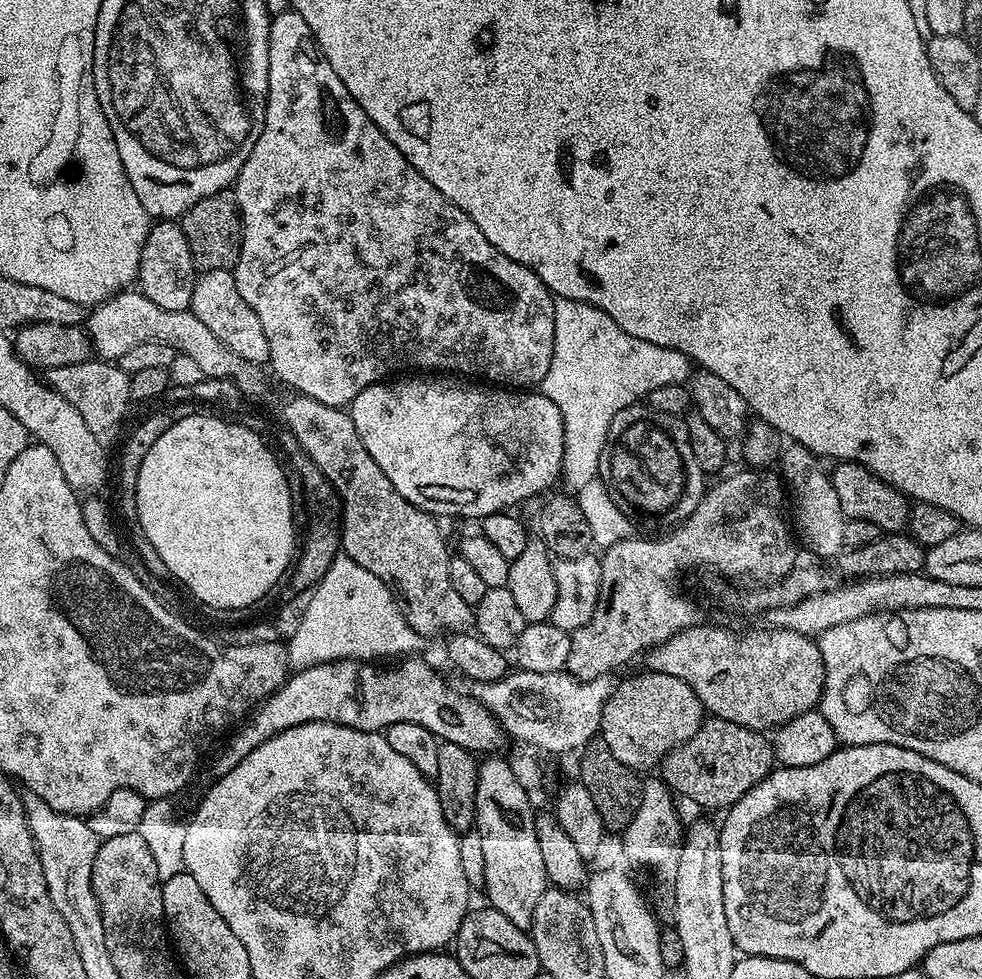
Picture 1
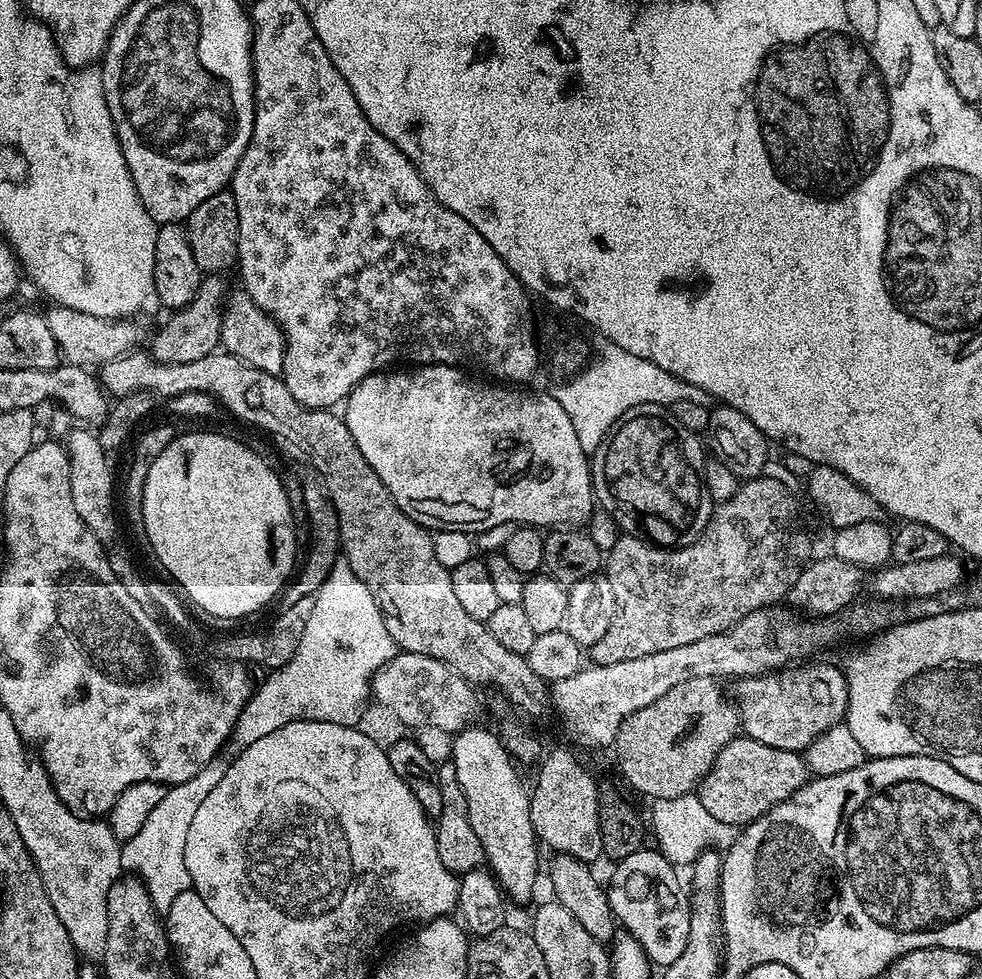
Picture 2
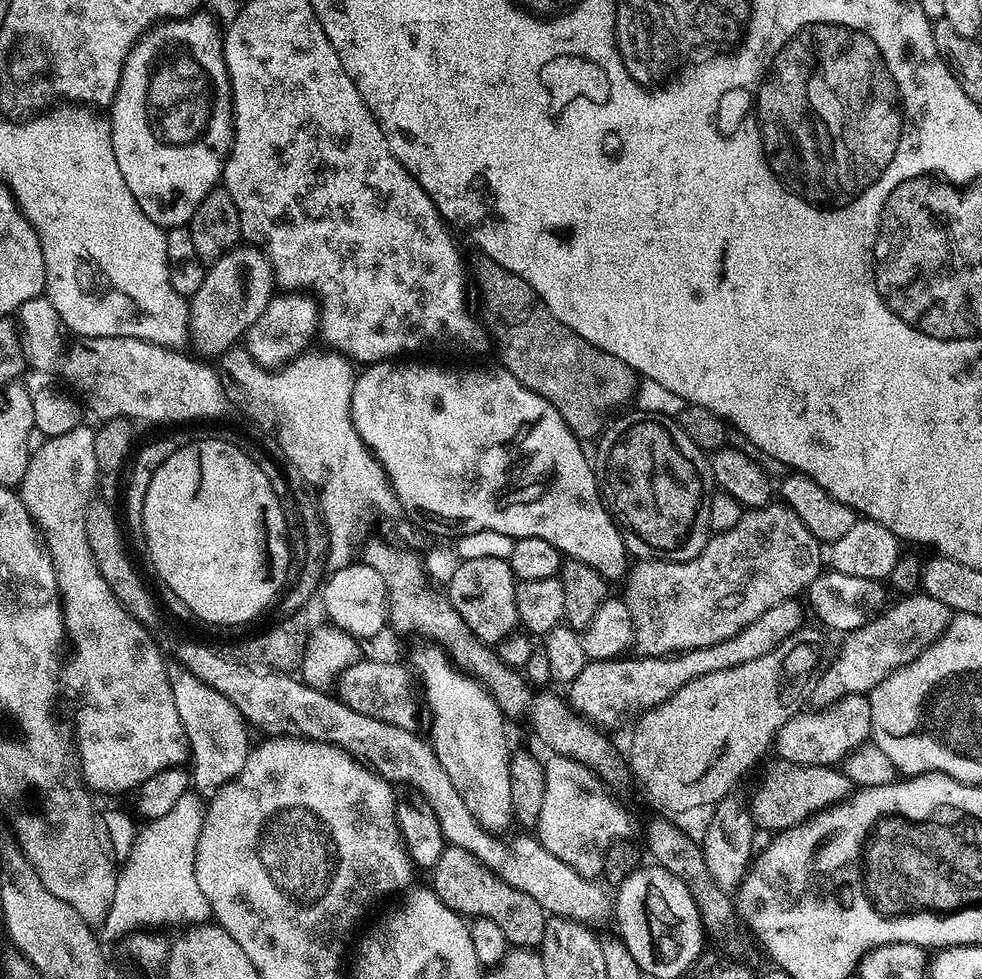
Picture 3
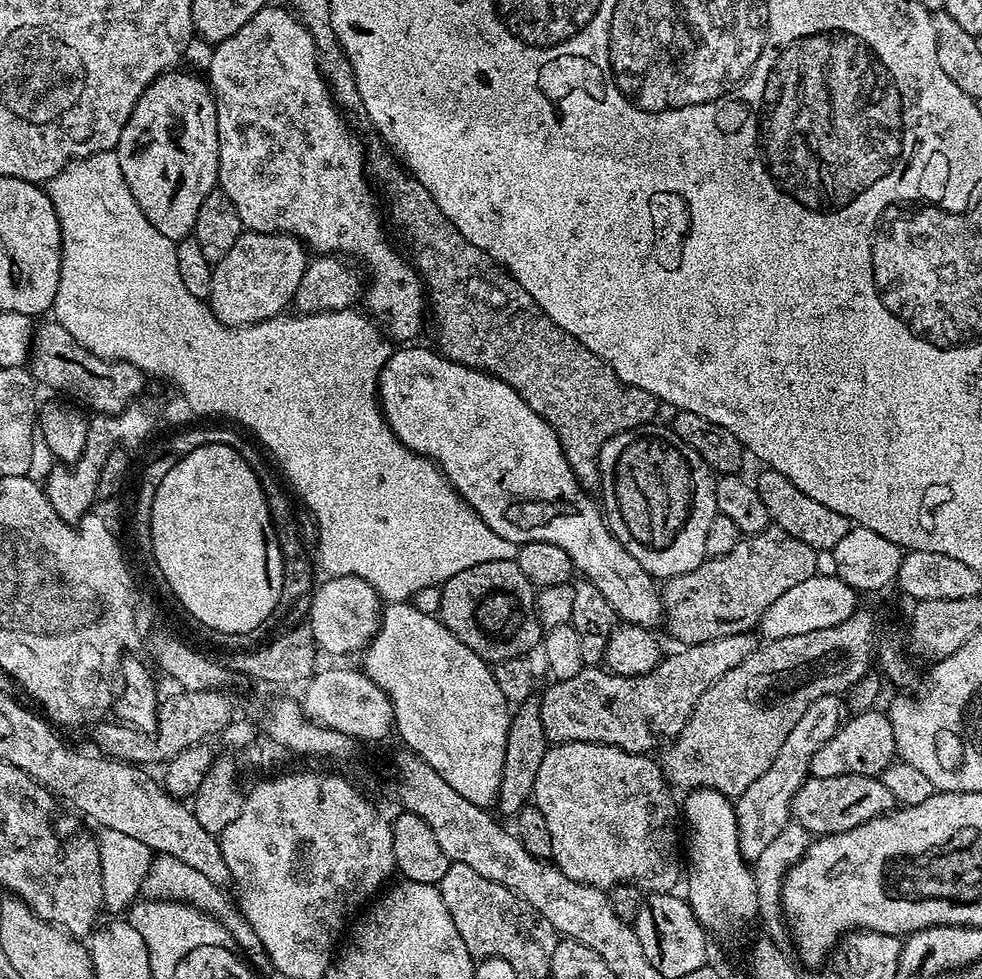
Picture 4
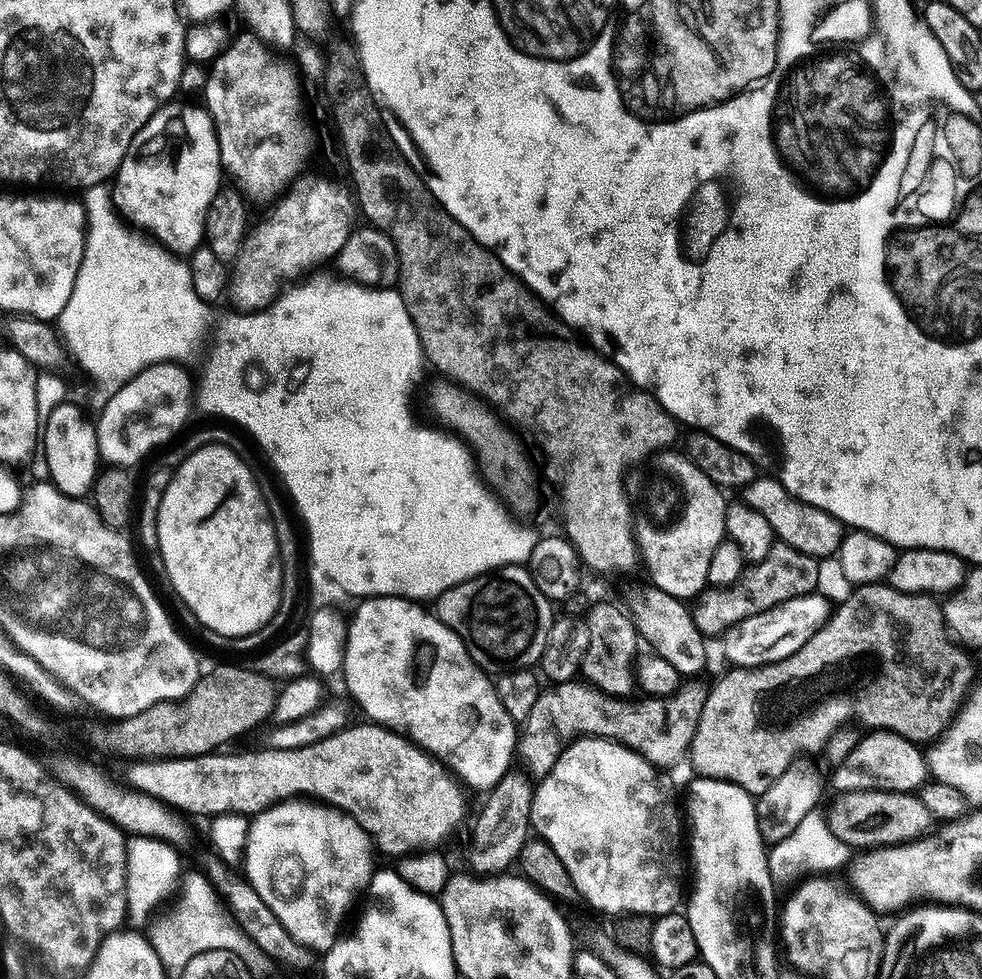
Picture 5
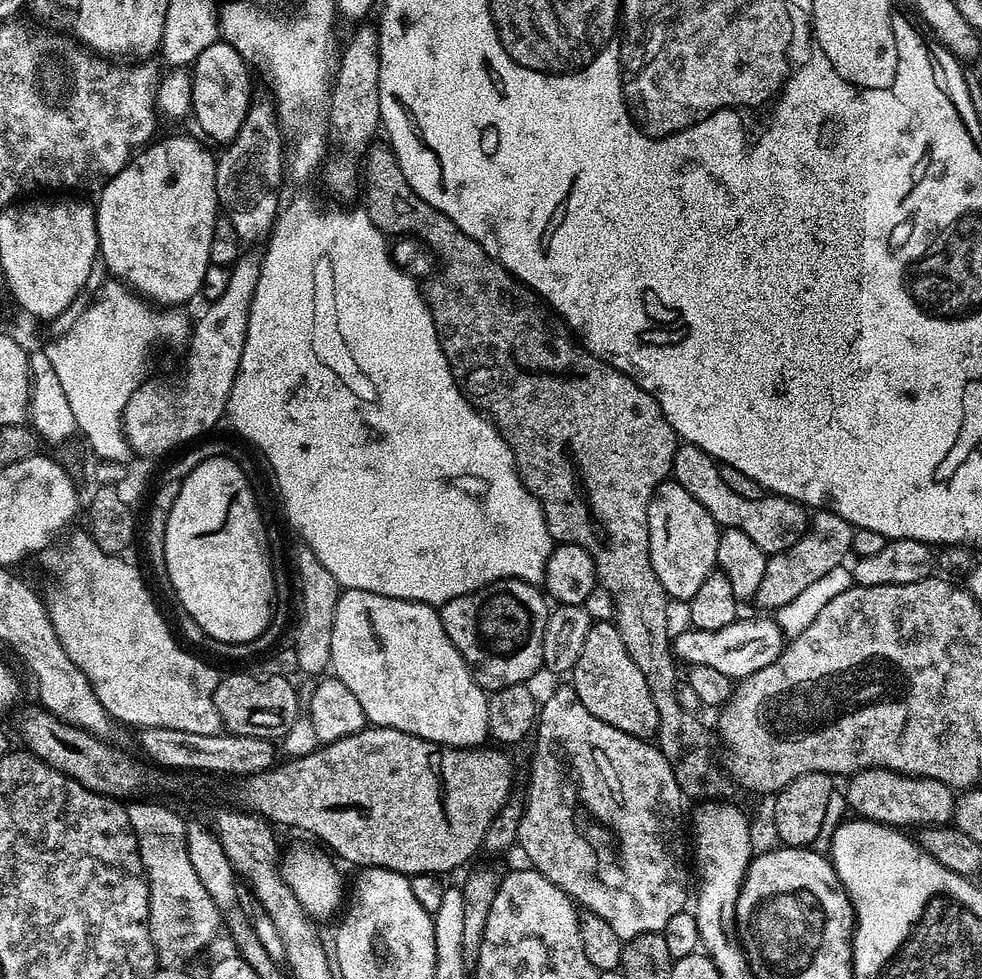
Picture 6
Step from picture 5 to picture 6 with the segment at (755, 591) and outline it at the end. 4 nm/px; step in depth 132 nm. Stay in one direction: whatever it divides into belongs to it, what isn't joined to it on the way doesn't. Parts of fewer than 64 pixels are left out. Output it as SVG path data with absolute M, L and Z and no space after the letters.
M827 510L813 515L808 522L808 529L790 546L781 552L774 552L768 556L766 572L762 577L762 584L758 586L754 597L754 604L760 608L777 610L793 602L798 594L811 586L818 578L825 577L830 570L843 565L847 556L852 552L852 533L854 529L846 518L835 516Z

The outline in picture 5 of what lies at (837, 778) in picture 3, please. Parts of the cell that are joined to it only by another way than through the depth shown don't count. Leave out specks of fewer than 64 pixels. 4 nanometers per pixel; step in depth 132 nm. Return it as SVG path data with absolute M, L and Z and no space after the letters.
M842 792L826 808L828 828L852 850L871 850L898 844L911 844L933 831L934 818L911 792Z

